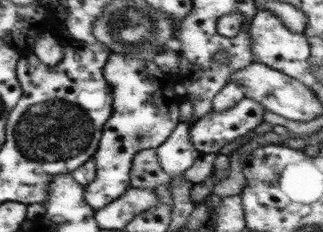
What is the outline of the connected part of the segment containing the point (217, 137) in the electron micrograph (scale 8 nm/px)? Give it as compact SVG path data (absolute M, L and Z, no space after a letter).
M245 97L225 111L208 112L196 123L187 125L188 136L197 151L217 154L230 141L261 124L265 111L259 102Z

